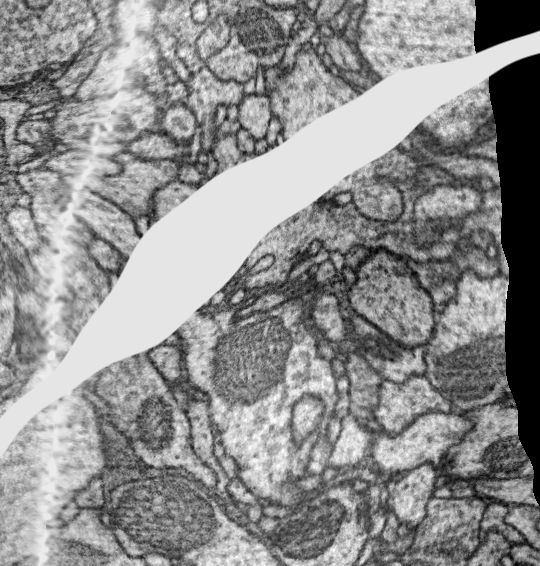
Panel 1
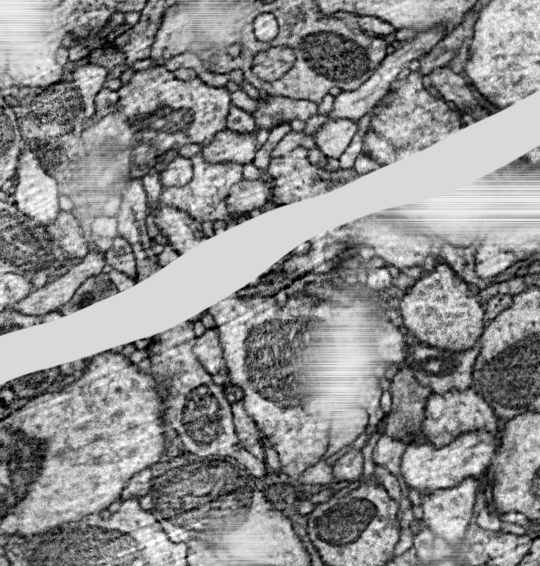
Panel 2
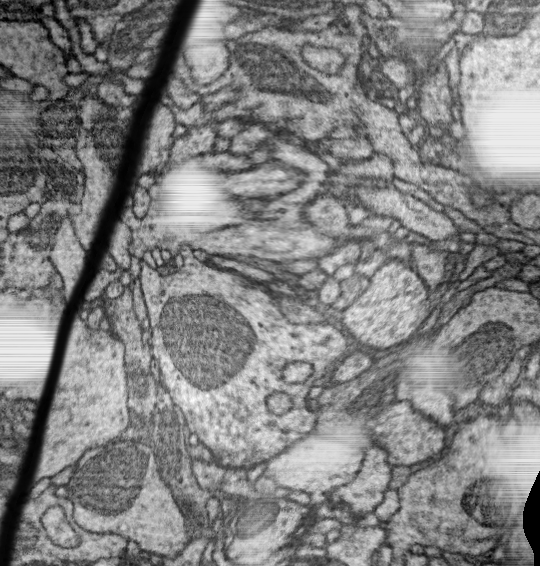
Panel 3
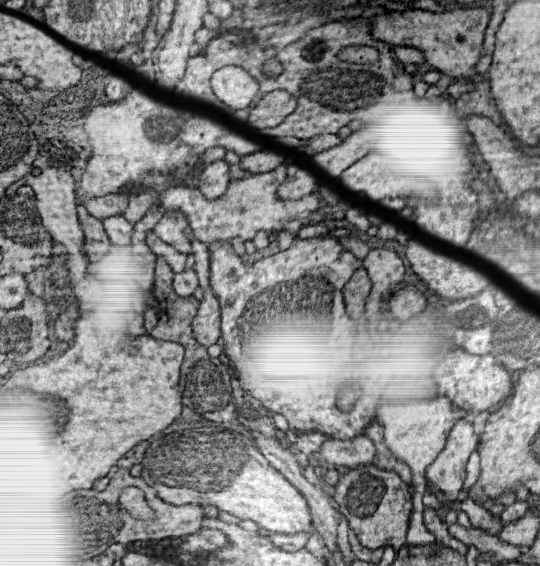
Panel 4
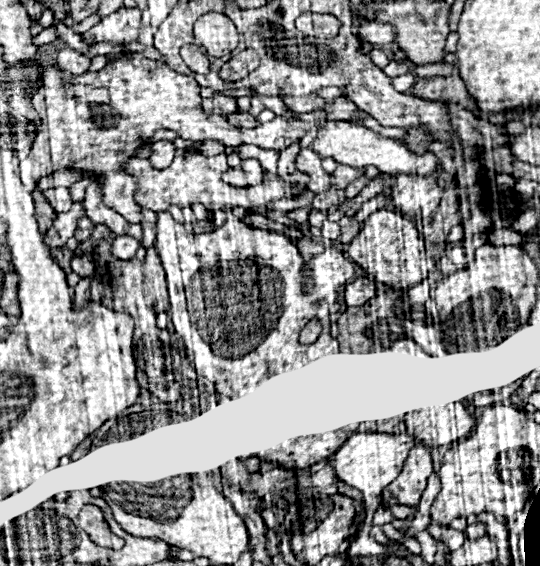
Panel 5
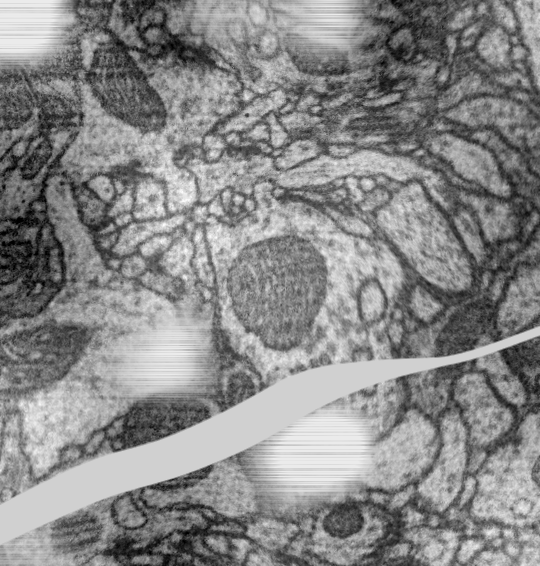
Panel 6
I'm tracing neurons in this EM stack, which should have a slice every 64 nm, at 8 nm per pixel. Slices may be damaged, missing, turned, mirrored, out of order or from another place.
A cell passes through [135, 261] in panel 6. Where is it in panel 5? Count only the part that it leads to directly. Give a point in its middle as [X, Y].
[83, 292]

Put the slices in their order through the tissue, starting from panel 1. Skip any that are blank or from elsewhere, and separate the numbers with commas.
1, 2, 4, 5, 3, 6

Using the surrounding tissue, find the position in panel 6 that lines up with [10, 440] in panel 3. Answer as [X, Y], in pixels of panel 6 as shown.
[7, 373]

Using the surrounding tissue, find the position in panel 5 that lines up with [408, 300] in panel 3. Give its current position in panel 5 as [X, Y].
[404, 243]

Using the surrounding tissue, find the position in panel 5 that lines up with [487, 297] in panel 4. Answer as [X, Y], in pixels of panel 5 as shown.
[427, 293]

